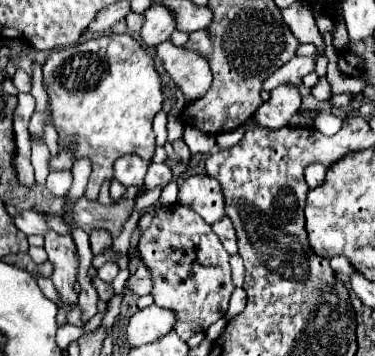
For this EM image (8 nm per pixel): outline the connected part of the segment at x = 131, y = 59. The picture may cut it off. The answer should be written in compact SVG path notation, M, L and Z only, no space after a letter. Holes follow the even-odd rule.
M111 33L101 35L97 39L77 43L59 51L53 51L43 65L43 87L49 95L49 109L53 123L59 131L61 139L75 137L75 157L89 157L93 163L93 173L89 177L89 185L85 197L95 201L99 197L99 189L107 179L113 179L113 163L125 153L137 153L143 159L151 159L155 151L155 133L151 129L153 117L163 107L163 91L161 91L161 77L155 71L153 57L149 51L139 45L127 33ZM93 69L101 69L97 81L93 85Z

